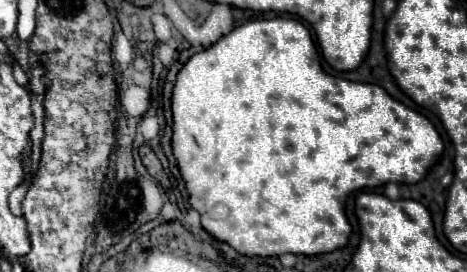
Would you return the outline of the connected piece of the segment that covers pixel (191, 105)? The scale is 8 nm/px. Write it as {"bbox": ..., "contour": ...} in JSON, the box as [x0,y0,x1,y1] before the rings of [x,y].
{"bbox":[172,18,444,256],"contour":[[[292,18],[252,20],[234,28],[230,34],[222,36],[214,46],[190,56],[188,62],[178,72],[176,84],[172,90],[172,152],[178,164],[180,176],[186,184],[190,206],[196,212],[200,212],[202,228],[210,236],[234,246],[244,256],[280,256],[286,252],[314,256],[314,254],[326,254],[336,248],[342,248],[348,242],[348,236],[352,232],[348,218],[344,218],[344,212],[342,212],[344,196],[348,196],[354,190],[374,188],[386,182],[396,182],[396,184],[420,182],[426,176],[428,168],[438,160],[442,150],[444,150],[444,144],[436,128],[422,114],[390,98],[380,86],[348,82],[348,80],[326,74],[320,66],[320,56],[308,28],[302,22],[292,20]]]}

